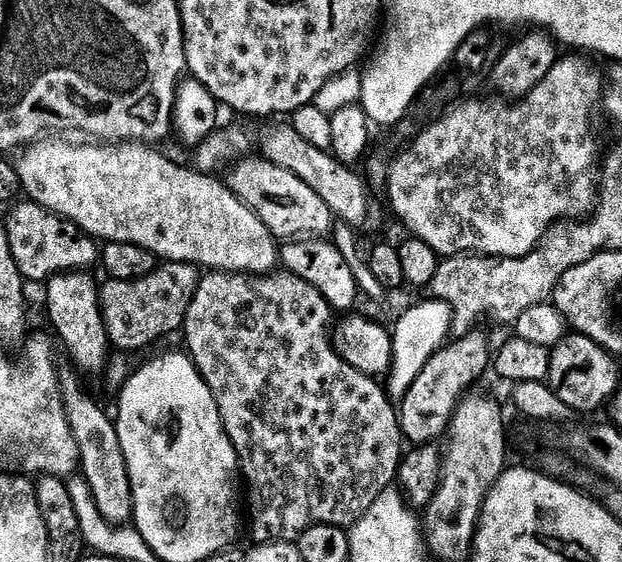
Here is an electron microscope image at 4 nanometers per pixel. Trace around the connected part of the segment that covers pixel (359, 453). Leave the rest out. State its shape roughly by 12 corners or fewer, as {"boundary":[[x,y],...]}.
{"boundary":[[288,271],[204,274],[185,316],[257,545],[351,527],[398,410]]}

